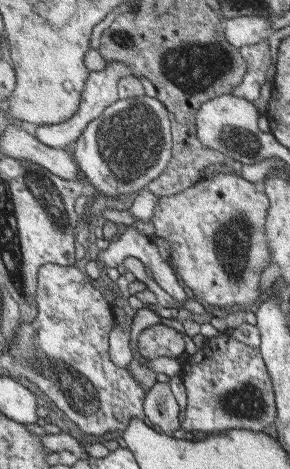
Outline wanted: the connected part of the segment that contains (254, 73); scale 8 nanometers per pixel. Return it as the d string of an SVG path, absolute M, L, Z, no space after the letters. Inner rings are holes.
M259 40L239 46L238 51L245 61L245 73L229 94L251 102L259 97L259 89L265 81L265 72L270 64L267 41Z

